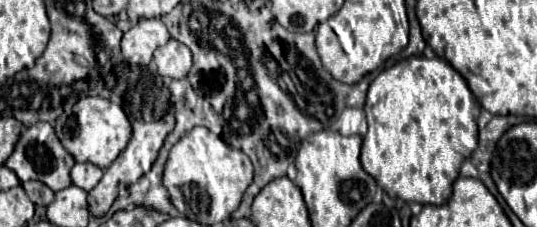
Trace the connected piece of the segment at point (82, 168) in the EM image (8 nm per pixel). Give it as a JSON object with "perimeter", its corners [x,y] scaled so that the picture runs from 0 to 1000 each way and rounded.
{"perimeter":[[[142,722],[134,749],[130,749],[130,775],[134,775],[134,811],[168,846],[190,784],[190,749],[175,722]]]}

